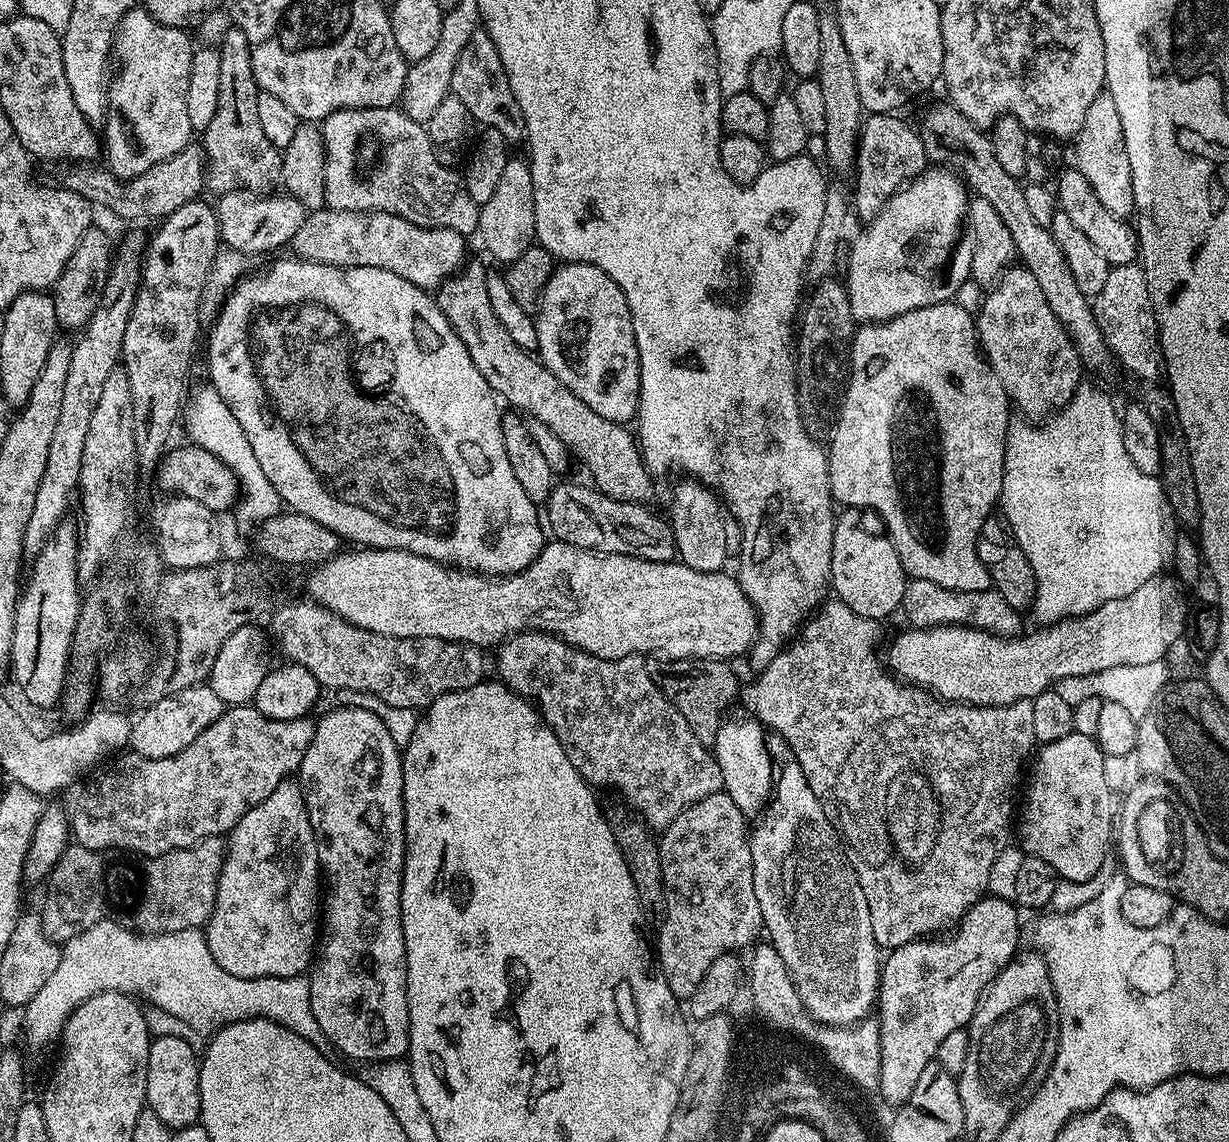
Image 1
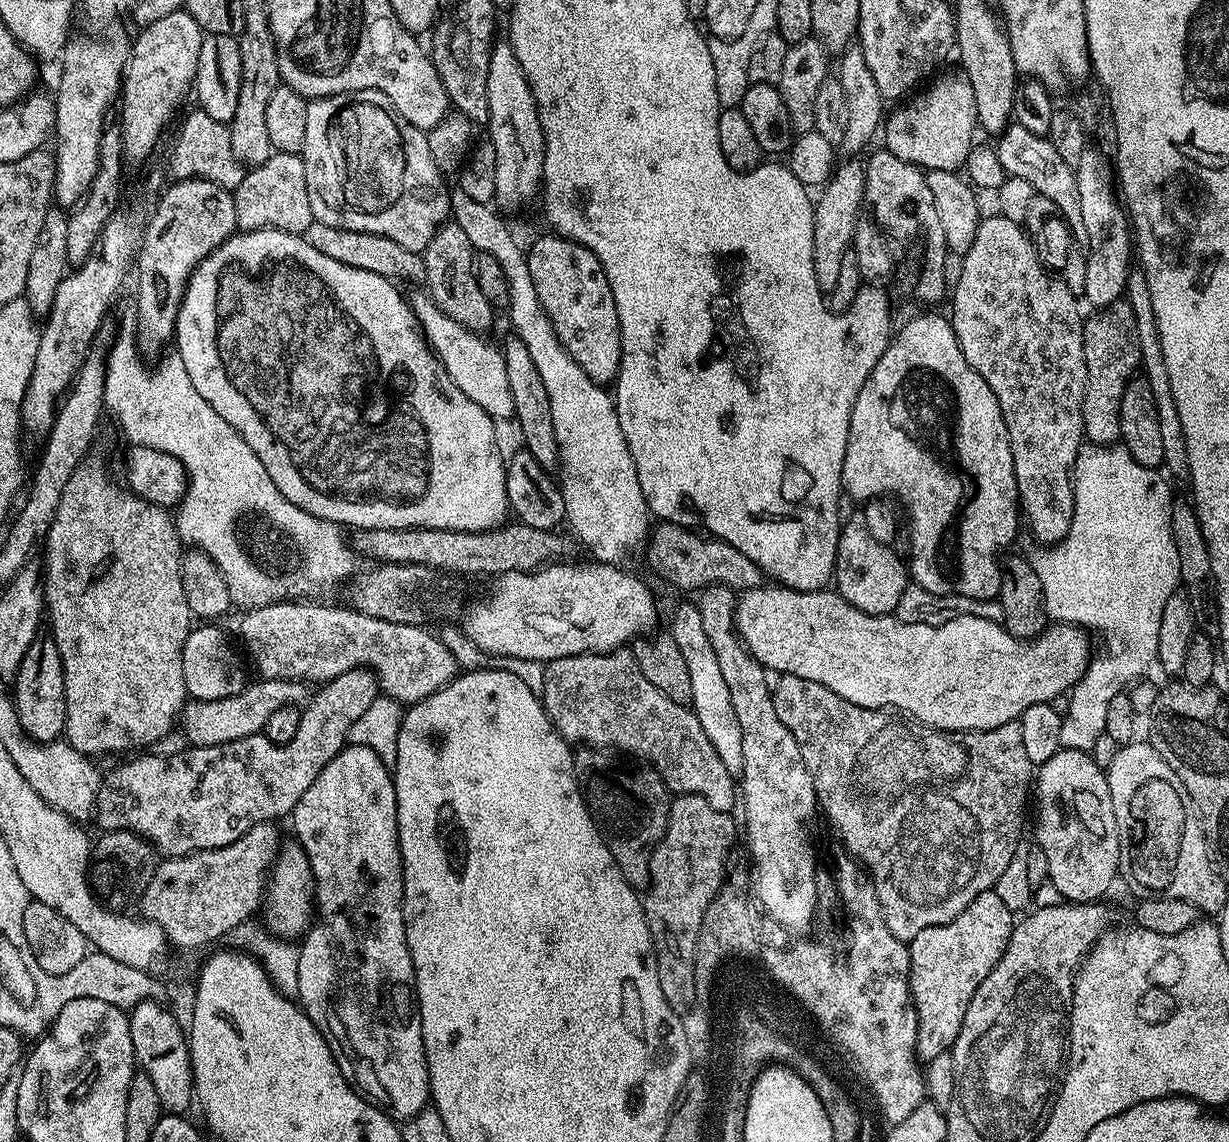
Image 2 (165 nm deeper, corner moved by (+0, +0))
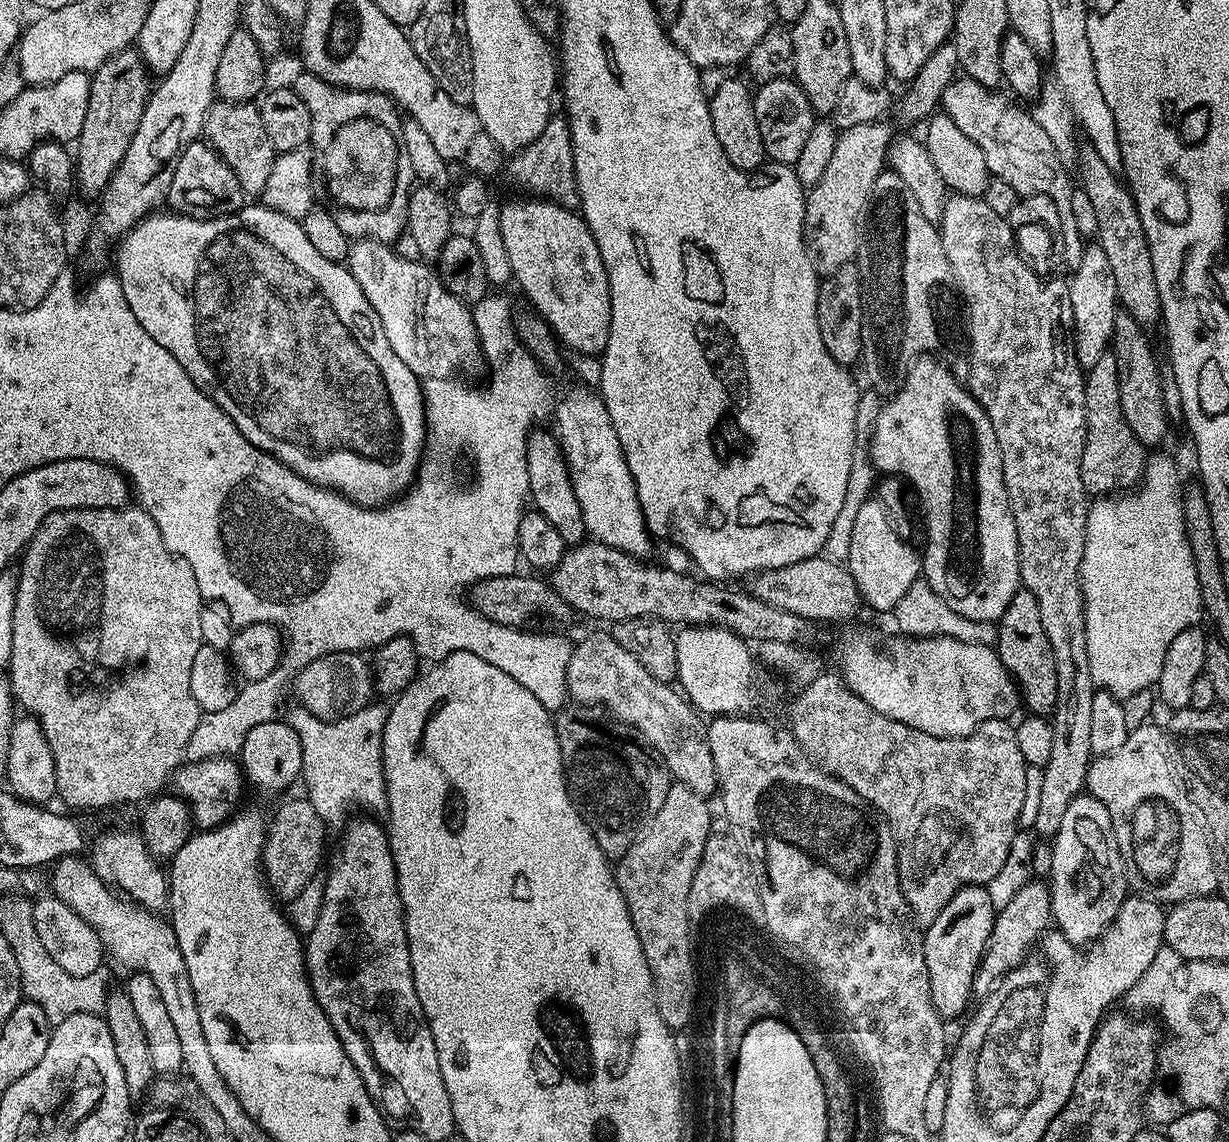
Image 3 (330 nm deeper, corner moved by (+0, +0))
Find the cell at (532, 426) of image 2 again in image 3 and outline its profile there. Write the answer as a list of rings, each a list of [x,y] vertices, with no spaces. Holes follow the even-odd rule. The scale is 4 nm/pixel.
[[[533,430],[528,434],[526,450],[526,474],[528,475],[528,494],[535,511],[544,515],[546,522],[562,534],[565,545],[575,546],[586,540],[586,529],[582,518],[582,506],[578,506],[578,494],[574,494],[572,479],[568,473],[568,462],[559,439],[551,431]]]

